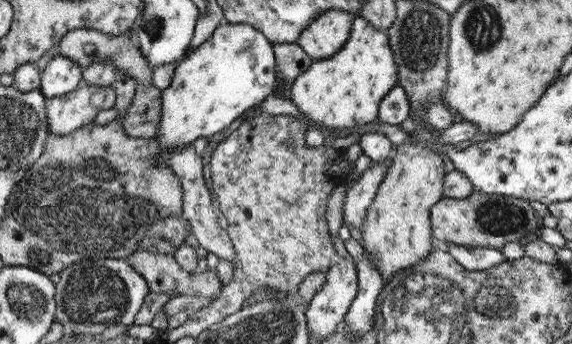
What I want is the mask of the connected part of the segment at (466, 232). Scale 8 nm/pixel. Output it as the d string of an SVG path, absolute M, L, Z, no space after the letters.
M474 190L462 199L442 197L430 208L432 236L436 245L455 244L465 248L491 248L501 251L506 243L518 242L542 228L541 217L529 201L503 195L488 195Z

